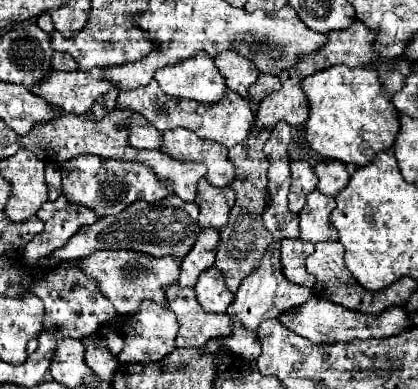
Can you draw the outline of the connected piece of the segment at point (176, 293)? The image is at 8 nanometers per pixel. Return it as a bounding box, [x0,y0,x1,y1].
[164,283,232,347]

